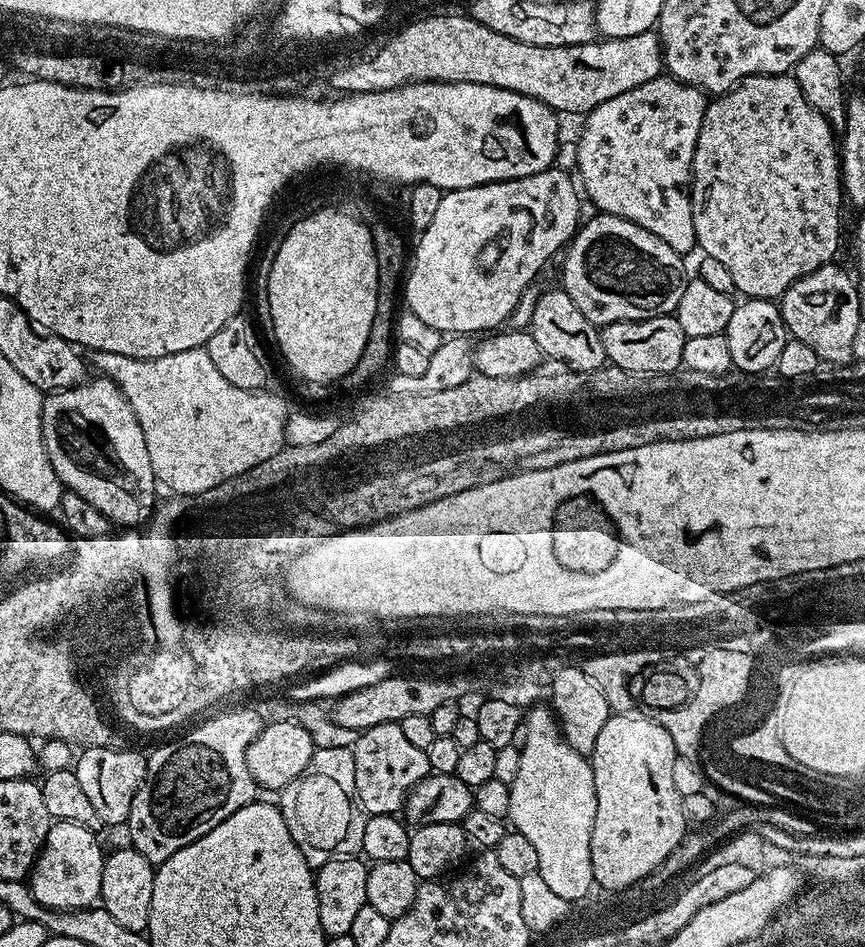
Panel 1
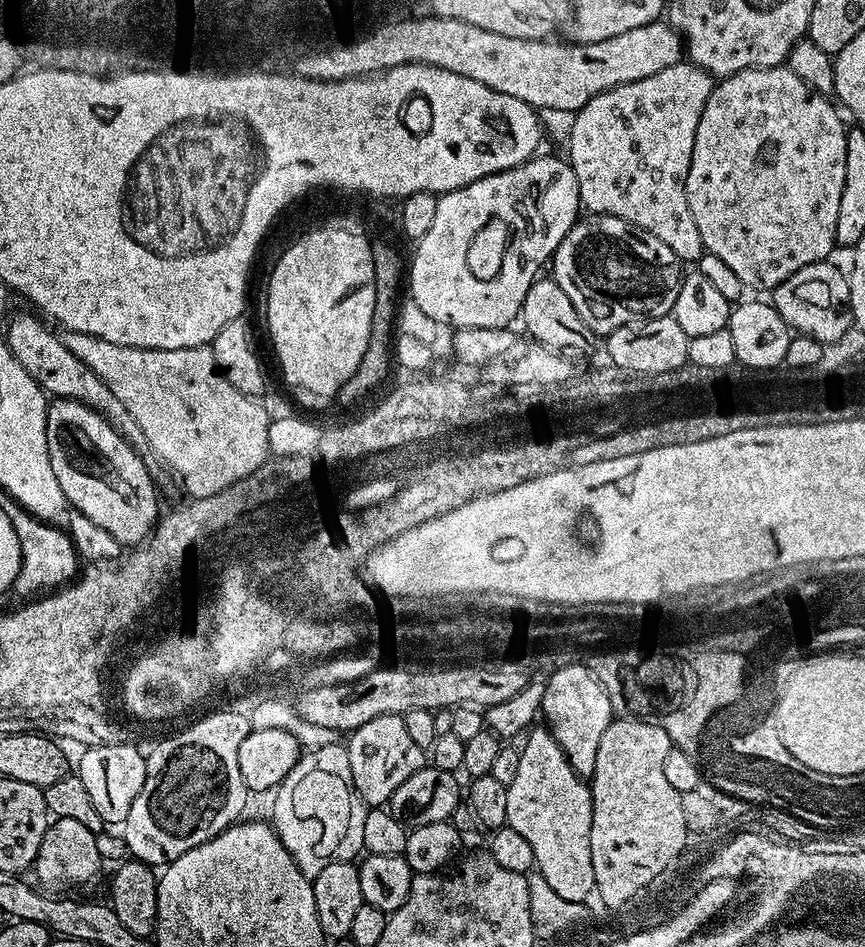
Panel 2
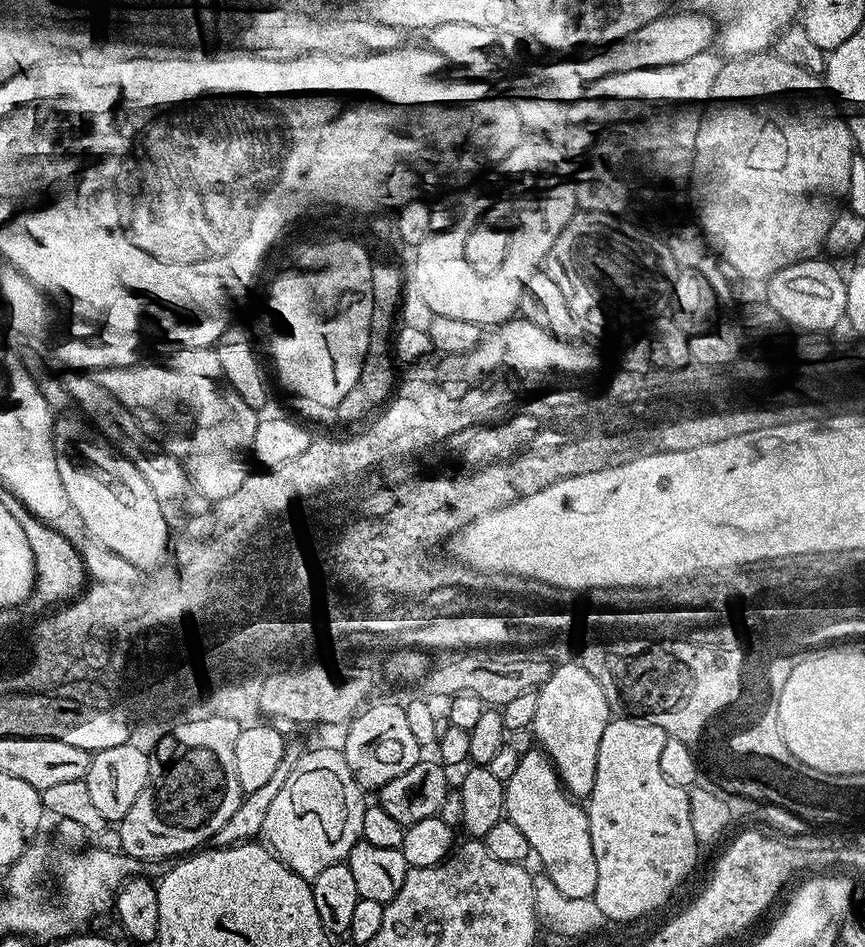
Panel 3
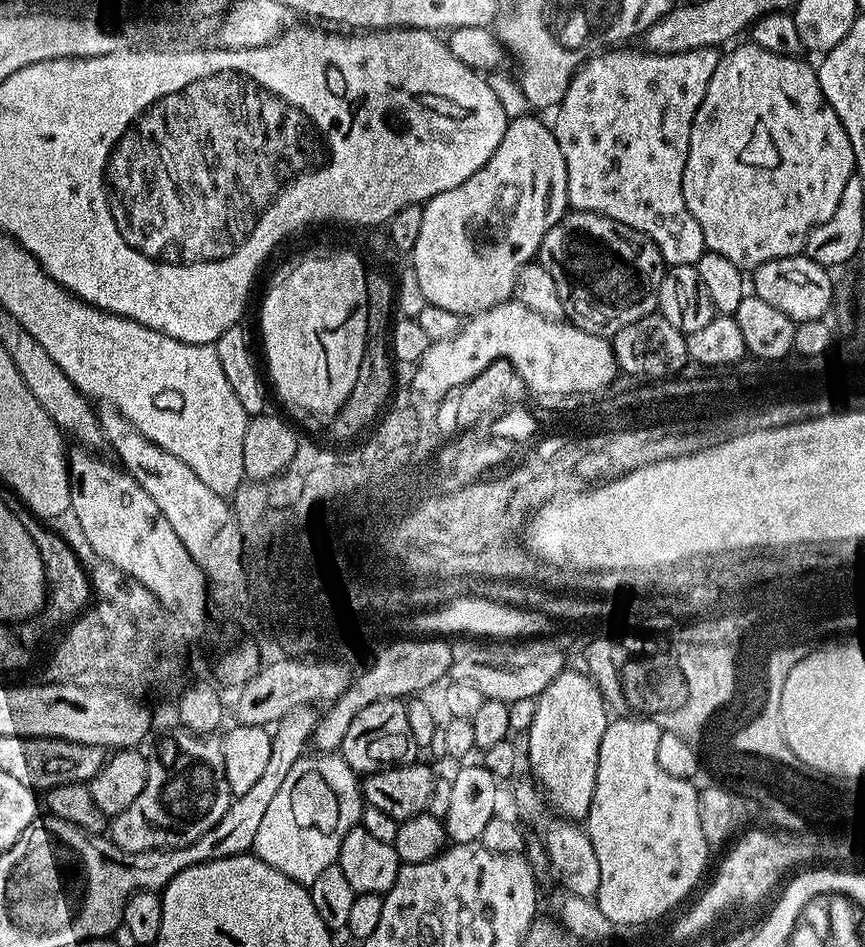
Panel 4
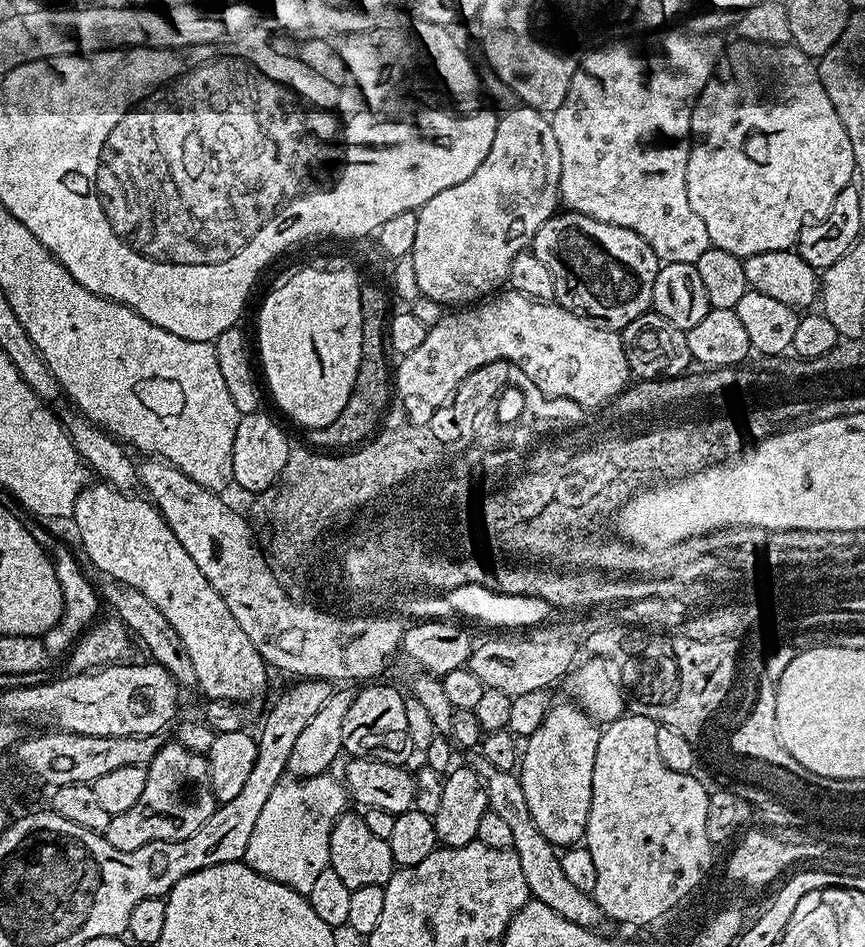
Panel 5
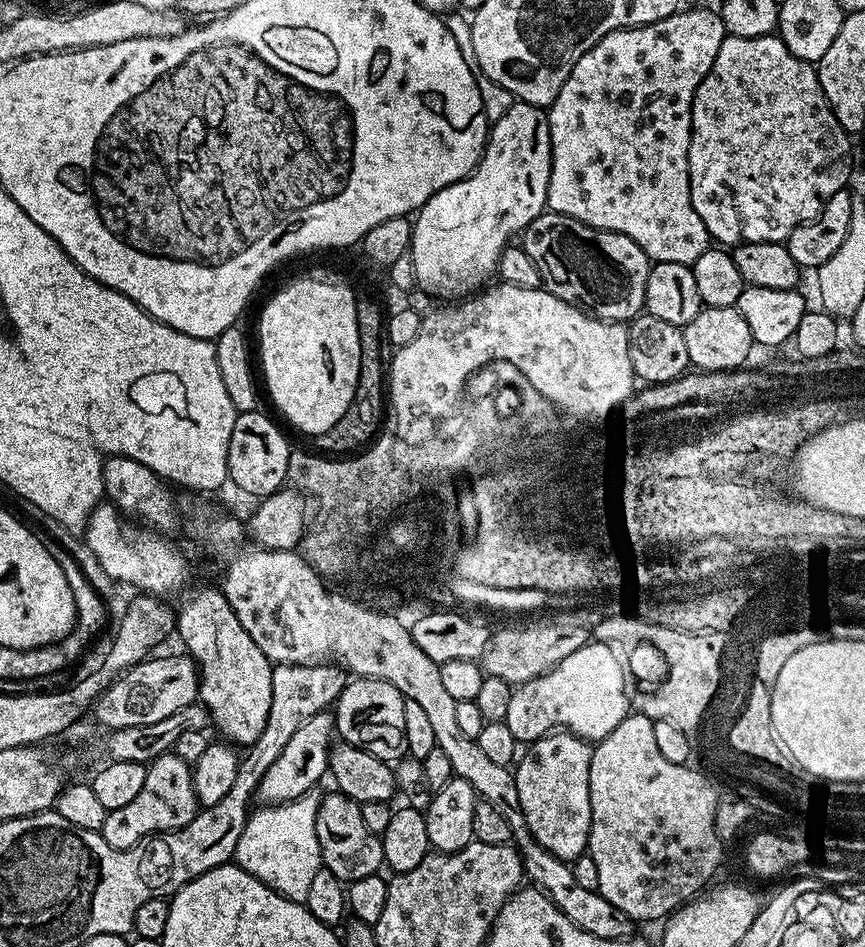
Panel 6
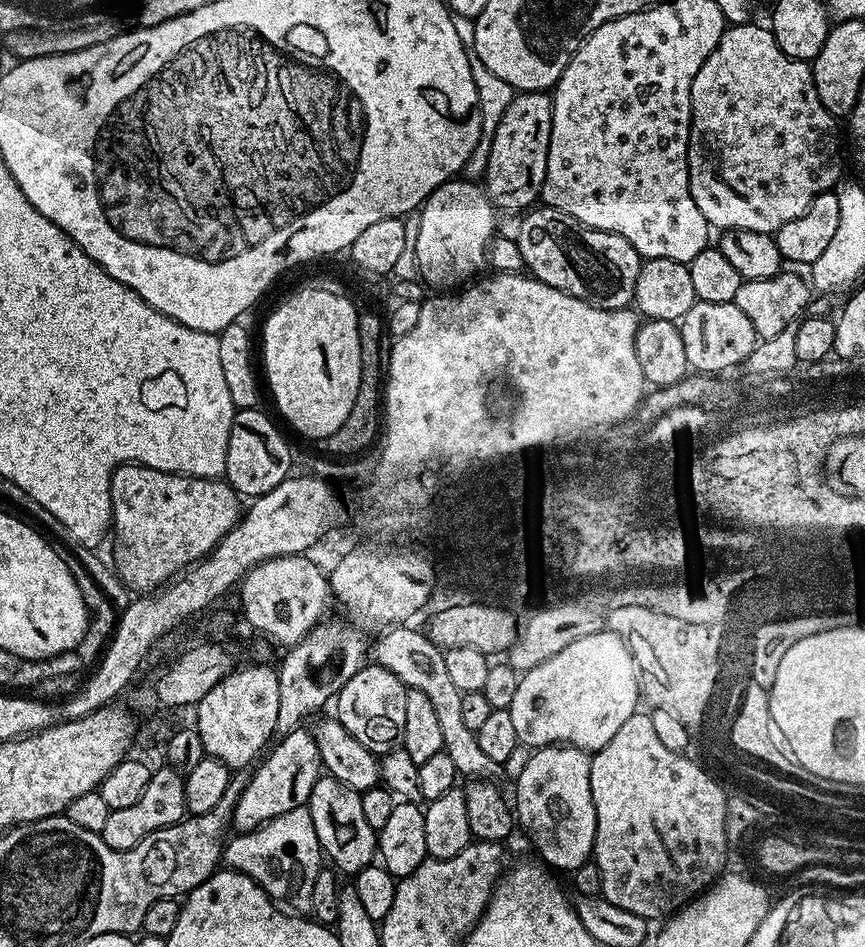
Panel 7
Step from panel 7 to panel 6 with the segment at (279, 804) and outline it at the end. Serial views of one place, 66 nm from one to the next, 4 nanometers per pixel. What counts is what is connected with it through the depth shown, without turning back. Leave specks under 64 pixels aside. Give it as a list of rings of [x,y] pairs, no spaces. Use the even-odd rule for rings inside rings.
[[[325,710],[314,714],[314,718],[306,718],[306,722],[302,722],[302,726],[294,730],[290,742],[286,742],[282,754],[274,758],[274,766],[270,766],[270,770],[262,774],[262,782],[258,782],[255,799],[261,805],[267,806],[285,804],[299,796],[309,795],[315,789],[312,787],[328,772],[328,753],[334,743],[335,732],[336,717],[331,711]]]

